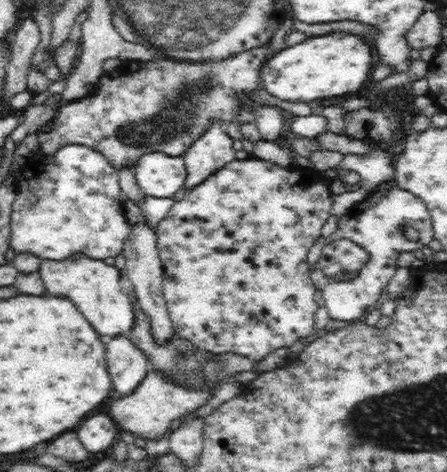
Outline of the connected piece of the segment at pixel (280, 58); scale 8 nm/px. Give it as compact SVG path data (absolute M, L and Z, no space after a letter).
M328 32L326 36L314 36L310 40L304 40L298 46L284 48L282 52L276 52L267 59L260 69L260 87L265 88L268 94L286 100L286 102L312 102L312 100L328 98L330 96L342 96L348 92L357 92L364 84L362 80L368 78L368 72L372 70L372 48L370 44L356 36L356 34L340 34Z

